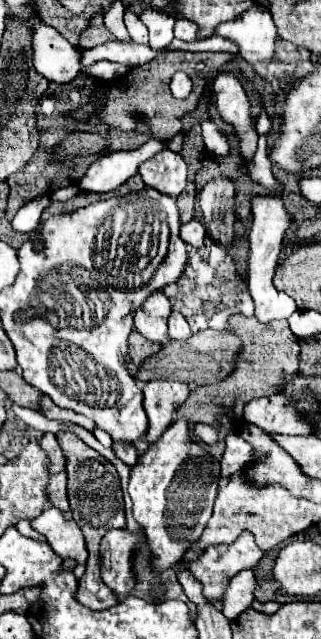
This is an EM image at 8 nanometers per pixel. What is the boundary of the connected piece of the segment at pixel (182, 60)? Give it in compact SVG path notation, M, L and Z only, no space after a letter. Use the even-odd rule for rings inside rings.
M164 50L160 52L152 62L144 64L142 70L144 72L132 72L132 76L128 78L138 78L138 80L128 80L128 82L122 82L118 86L112 86L106 94L106 98L98 98L94 102L86 102L82 104L78 110L72 110L70 112L70 118L72 120L80 120L80 122L104 122L108 126L114 126L114 128L120 128L124 132L132 132L136 130L138 124L146 124L150 128L150 138L152 140L160 140L160 142L166 142L170 140L176 132L182 130L182 118L184 114L190 114L202 94L202 88L206 84L204 80L204 74L196 72L196 66L200 62L208 62L210 58L224 58L222 62L228 62L228 58L232 58L232 54L228 52L184 52L184 50ZM148 68L156 68L156 78L152 78L148 74ZM178 70L184 70L192 82L194 82L194 90L190 92L188 98L184 100L178 100L170 94L170 78L174 76L174 72Z

